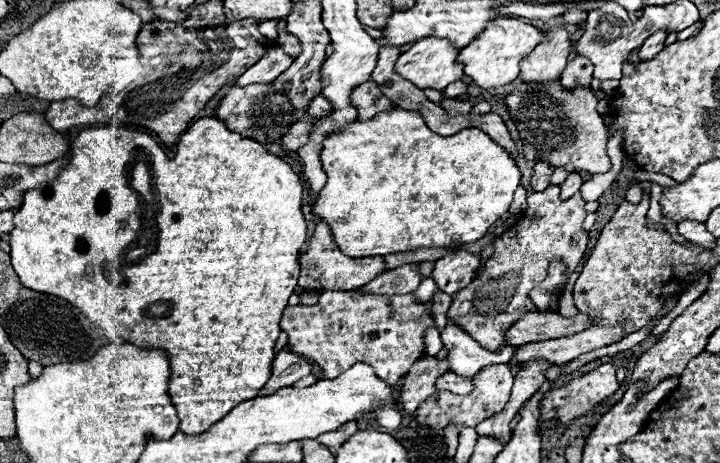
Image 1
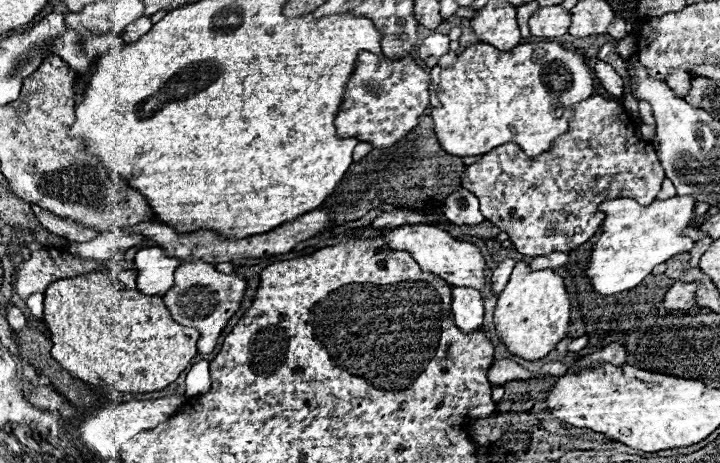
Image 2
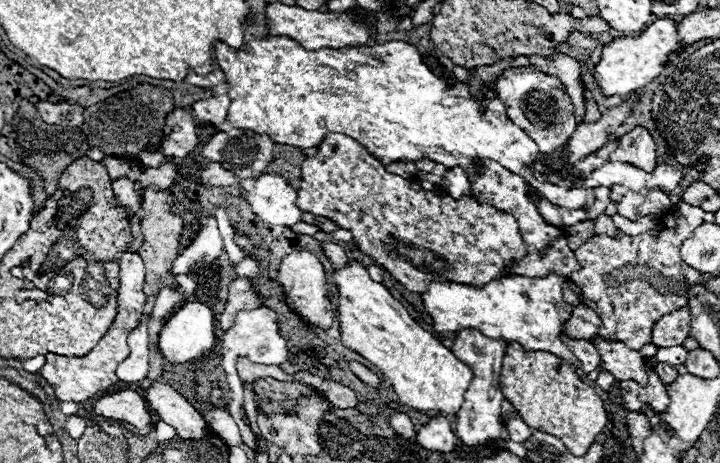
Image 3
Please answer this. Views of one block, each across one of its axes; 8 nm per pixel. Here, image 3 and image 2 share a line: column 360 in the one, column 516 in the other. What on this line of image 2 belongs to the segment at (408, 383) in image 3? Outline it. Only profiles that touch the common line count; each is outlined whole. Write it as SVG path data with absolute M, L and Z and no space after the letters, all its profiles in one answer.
M518 262L514 272L498 296L494 310L494 326L498 338L510 350L510 354L524 360L540 360L566 336L570 322L570 300L564 288L562 276L552 270L532 272L528 264Z

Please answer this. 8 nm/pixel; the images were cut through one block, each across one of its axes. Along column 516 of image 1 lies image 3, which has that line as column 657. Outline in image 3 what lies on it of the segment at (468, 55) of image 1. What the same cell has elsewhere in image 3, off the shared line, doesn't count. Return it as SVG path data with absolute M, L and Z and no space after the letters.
M660 18L654 24L650 24L646 30L642 30L638 36L620 36L612 42L604 44L602 58L594 66L594 82L602 90L604 96L624 96L630 92L636 92L656 80L660 72L664 70L666 56L680 48L676 38L676 22L668 18Z

